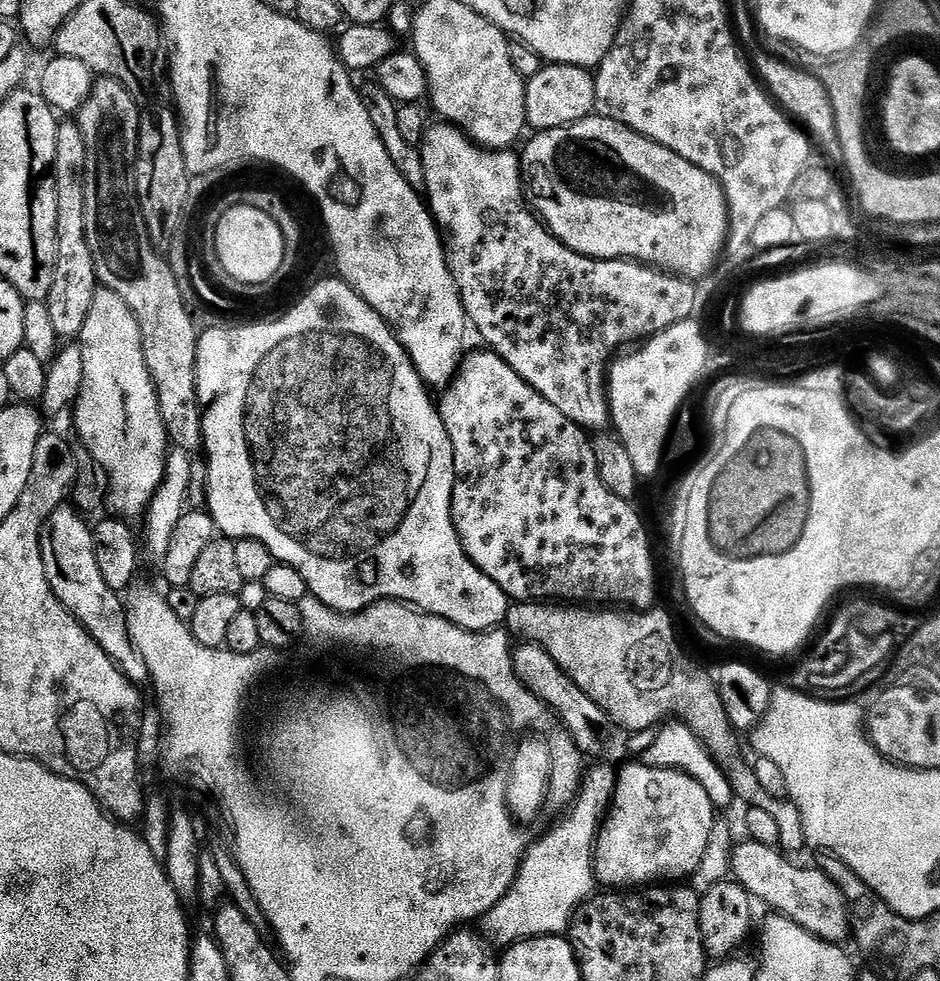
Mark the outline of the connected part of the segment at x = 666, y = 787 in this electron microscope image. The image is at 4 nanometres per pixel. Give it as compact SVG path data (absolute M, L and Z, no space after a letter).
M630 762L624 768L617 771L615 794L612 796L612 806L608 811L608 815L601 823L600 831L597 833L596 846L593 851L592 870L595 881L604 888L612 890L632 890L637 886L650 886L653 884L664 884L667 882L680 882L684 877L693 877L699 868L701 862L705 858L705 852L709 846L711 832L716 821L716 809L714 808L708 793L702 787L702 784L696 778L688 775L681 770L673 768L656 768L648 766L643 762Z

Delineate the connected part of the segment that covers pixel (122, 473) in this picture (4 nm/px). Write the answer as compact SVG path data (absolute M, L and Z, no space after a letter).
M103 286L97 287L90 314L78 337L78 344L84 363L84 381L74 403L79 443L88 448L107 476L107 507L112 507L117 512L113 513L120 518L143 517L163 481L170 441L162 422L156 387L144 361L144 339L140 327L135 314L128 309L117 292Z

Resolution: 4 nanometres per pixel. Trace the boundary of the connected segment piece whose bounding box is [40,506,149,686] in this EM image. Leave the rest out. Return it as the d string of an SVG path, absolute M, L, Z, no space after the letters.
M62 506L50 514L40 532L42 562L46 566L50 590L54 590L58 602L62 602L64 609L89 632L98 646L102 646L105 654L133 684L147 685L149 675L146 662L132 644L130 630L127 628L125 601L120 601L121 593L111 588L106 578L102 578L96 557L96 537L90 524L88 528L87 522L79 515L81 513L75 507Z

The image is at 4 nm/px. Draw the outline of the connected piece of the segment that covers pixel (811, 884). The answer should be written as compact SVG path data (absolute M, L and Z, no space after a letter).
M746 840L731 853L731 871L735 881L747 889L749 895L772 907L769 909L790 918L815 937L832 943L845 943L844 940L852 934L851 911L840 885L819 868L812 870L796 866L790 860L793 859L777 847Z

